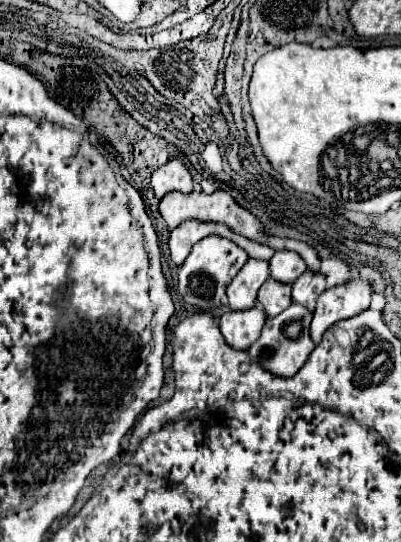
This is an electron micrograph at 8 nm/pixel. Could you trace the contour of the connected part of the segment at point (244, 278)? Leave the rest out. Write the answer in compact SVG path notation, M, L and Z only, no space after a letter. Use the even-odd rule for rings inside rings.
M248 259L242 271L234 277L234 281L228 285L226 297L230 311L246 311L256 305L258 289L266 283L270 277L268 263L258 259Z

